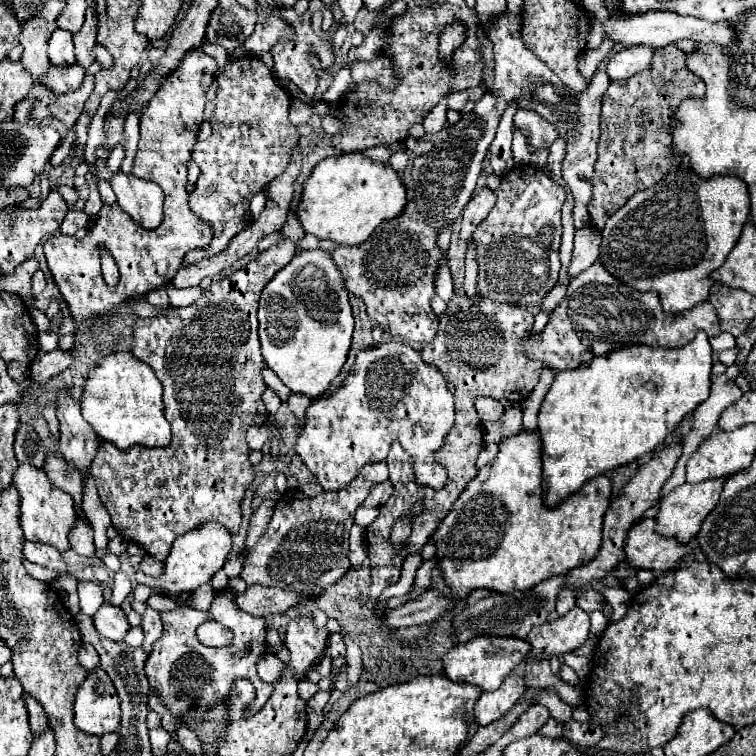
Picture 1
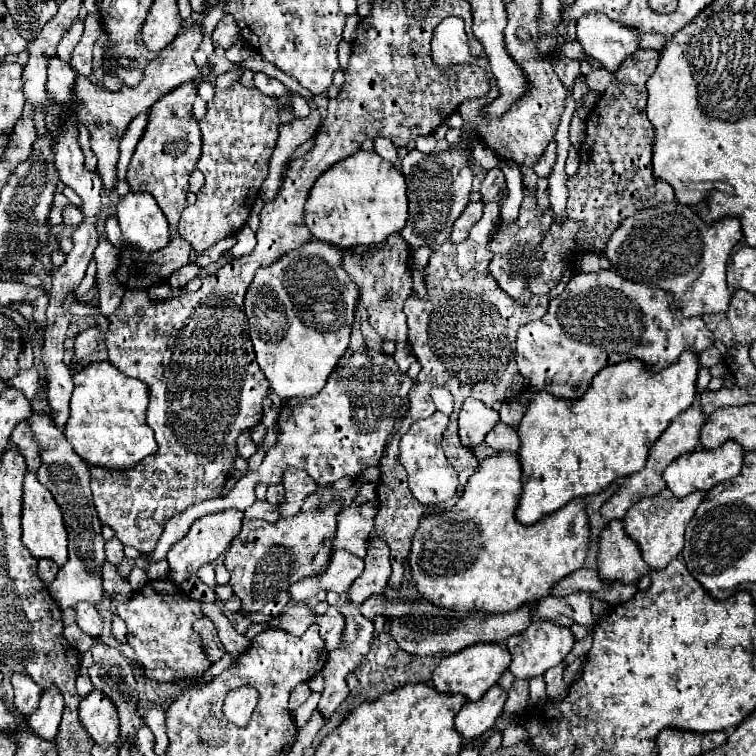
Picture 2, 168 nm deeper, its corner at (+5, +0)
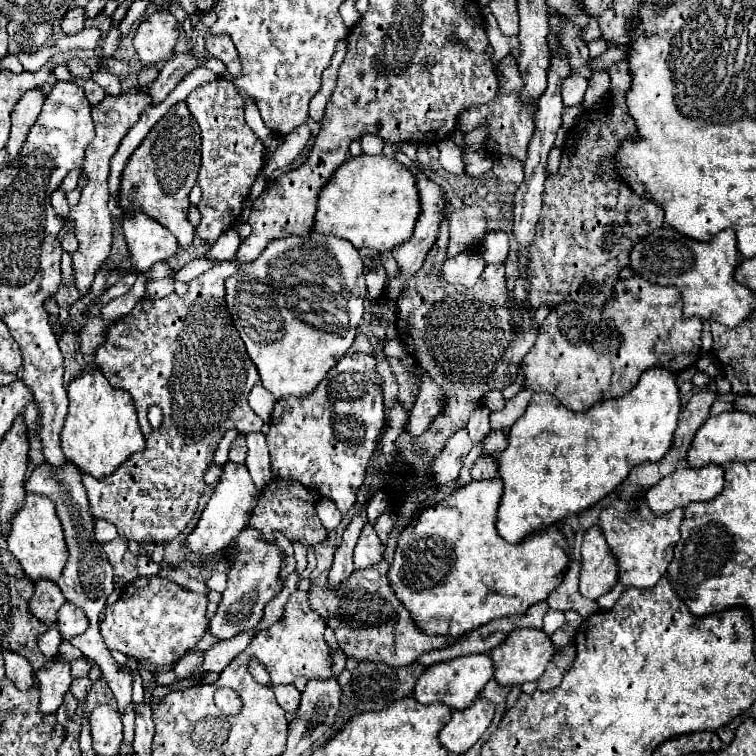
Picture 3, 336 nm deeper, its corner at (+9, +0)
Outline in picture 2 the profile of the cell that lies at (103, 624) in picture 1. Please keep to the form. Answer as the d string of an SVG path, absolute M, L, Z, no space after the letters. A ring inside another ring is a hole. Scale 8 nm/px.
M77 603L73 609L75 609L75 623L79 625L79 629L91 637L97 637L103 627L99 611L89 603Z

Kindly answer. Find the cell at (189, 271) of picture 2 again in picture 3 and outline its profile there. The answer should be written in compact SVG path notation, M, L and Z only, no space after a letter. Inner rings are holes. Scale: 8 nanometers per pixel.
M173 277L147 279L147 281L145 281L145 295L147 295L149 299L167 297L167 295L173 293L173 285L175 285L175 279L173 279Z

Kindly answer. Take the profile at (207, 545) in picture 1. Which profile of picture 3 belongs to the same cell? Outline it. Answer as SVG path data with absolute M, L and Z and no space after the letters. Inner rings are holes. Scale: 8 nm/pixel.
M229 461L223 469L223 475L221 475L207 507L203 509L203 513L199 517L197 527L185 539L185 551L205 559L205 557L215 555L215 553L223 551L225 547L229 547L231 539L235 539L235 535L239 535L239 531L249 523L249 515L257 503L257 497L259 497L259 491L255 489L247 467Z

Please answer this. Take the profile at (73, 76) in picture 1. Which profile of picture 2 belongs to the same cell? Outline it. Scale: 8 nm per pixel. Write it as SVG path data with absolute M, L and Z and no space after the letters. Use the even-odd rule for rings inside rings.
M193 25L193 27L185 27L179 31L179 35L175 37L175 41L171 45L167 45L155 61L151 61L145 67L143 73L143 81L135 87L123 87L119 91L107 91L105 87L93 85L87 77L77 77L75 83L75 95L81 101L79 105L79 119L83 121L83 125L89 129L91 133L91 147L93 153L97 157L97 173L103 179L103 187L107 191L111 191L117 183L117 159L119 159L119 141L127 129L127 125L143 111L149 111L153 107L153 103L157 103L163 95L167 95L169 91L173 91L175 87L197 79L199 77L199 69L193 63L193 53L197 51L201 43L201 25Z

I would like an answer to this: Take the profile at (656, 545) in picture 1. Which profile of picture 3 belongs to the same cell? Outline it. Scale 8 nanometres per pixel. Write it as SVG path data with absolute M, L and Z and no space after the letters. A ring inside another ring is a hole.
M595 525L585 533L581 557L583 567L581 567L579 591L589 599L599 599L601 595L609 593L619 581L617 559L611 553L601 527Z

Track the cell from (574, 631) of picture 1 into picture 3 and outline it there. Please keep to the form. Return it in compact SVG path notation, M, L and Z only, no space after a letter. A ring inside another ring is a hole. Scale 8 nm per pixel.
M515 629L507 635L507 639L499 647L495 647L491 651L491 657L495 663L495 679L503 687L521 685L525 681L537 681L543 675L553 653L555 653L555 647L551 643L551 637L545 631L541 631L541 629Z

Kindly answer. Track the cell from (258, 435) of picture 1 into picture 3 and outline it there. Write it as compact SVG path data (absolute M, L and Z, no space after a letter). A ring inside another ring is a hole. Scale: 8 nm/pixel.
M239 435L233 445L231 445L231 451L229 451L229 461L233 463L245 463L245 453L247 453L247 447L245 447L245 437Z

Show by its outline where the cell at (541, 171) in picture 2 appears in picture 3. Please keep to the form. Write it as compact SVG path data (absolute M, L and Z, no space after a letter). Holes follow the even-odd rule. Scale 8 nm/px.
M553 147L553 149L549 151L549 157L547 157L547 175L553 175L553 173L559 169L559 165L561 165L561 155L563 155L563 151L557 149L557 147Z

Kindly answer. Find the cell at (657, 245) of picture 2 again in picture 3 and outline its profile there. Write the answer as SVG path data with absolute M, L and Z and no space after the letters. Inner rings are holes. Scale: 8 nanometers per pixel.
M669 225L641 237L629 253L629 267L635 275L657 283L673 285L681 291L683 315L699 317L703 321L719 321L727 327L739 325L753 309L755 295L733 279L733 269L739 261L737 237L733 229L719 231L711 241L695 241Z

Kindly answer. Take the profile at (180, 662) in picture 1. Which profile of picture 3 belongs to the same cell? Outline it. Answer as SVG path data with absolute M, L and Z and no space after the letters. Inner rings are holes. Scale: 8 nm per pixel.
M137 577L123 587L117 603L105 609L101 633L109 651L121 651L155 667L173 667L187 651L195 649L209 627L207 597L187 591L177 583L155 577Z

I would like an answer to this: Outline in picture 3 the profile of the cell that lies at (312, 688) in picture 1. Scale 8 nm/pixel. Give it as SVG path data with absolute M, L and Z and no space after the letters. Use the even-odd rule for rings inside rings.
M279 685L279 687L275 687L275 697L277 697L277 703L289 713L295 713L299 703L301 703L301 691L297 691L295 685Z

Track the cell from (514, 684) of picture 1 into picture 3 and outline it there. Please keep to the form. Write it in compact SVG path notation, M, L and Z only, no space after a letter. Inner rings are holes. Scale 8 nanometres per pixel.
M477 697L473 705L463 711L453 711L451 721L439 731L441 745L455 755L465 753L487 731L493 721L493 711L495 705L483 697Z

